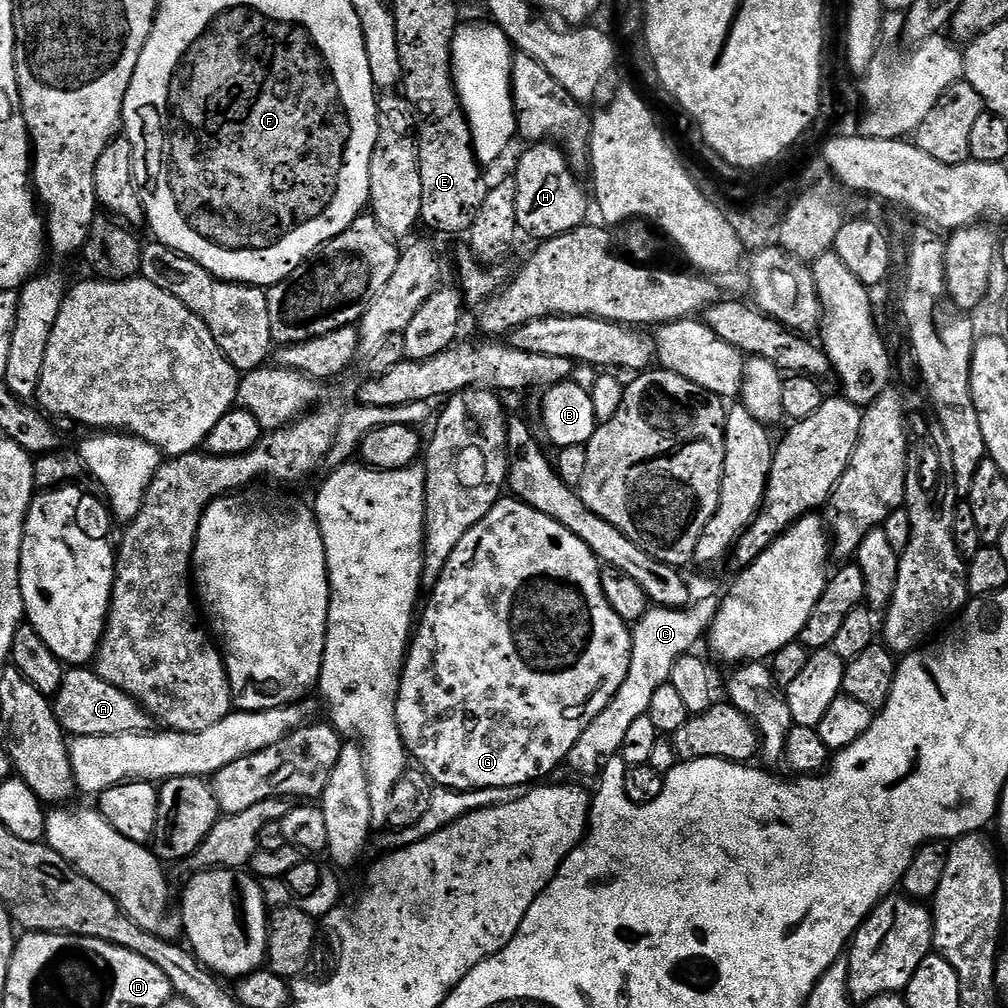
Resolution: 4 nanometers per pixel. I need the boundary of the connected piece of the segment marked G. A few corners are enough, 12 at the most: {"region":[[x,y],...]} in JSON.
{"region":[[501,498],[396,721],[455,792],[551,777],[630,670],[600,561]]}

